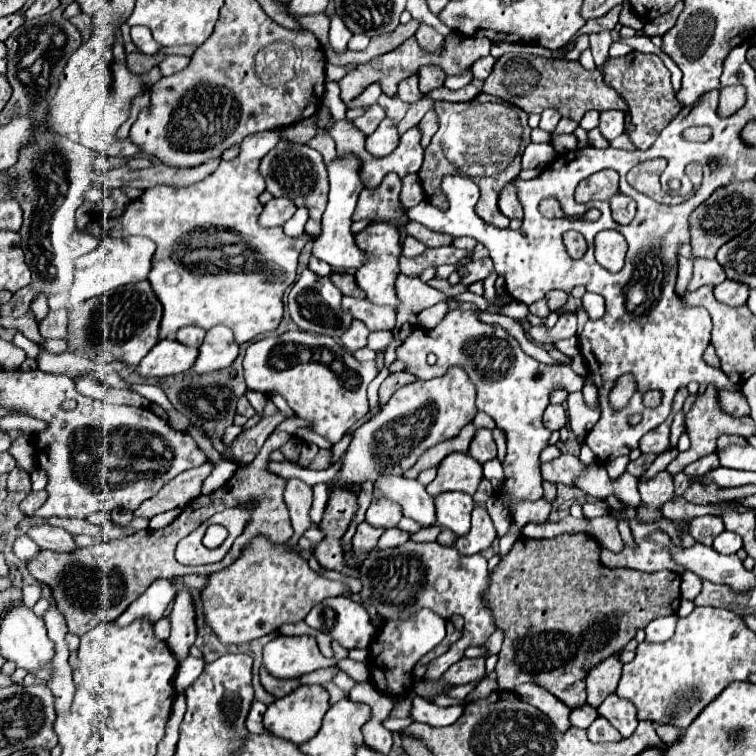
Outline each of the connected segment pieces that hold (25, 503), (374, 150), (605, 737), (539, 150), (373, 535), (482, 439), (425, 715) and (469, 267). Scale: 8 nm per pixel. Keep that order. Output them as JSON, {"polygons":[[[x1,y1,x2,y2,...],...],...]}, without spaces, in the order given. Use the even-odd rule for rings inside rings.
{"polygons":[[[38,490,38,492,30,492,22,502,20,502,20,510,24,514,34,514,42,504,46,502,46,490]],[[384,118,380,122,380,126,376,128,376,132,372,132,366,138,366,152,376,158,388,156,398,146,398,140,400,140,400,136,398,136,396,124,390,118]],[[598,716,590,726,588,726,588,738,592,742,618,742,622,736,614,730,614,726,604,720,604,716]],[[528,144,522,154,522,170,532,170,538,164,550,164,554,160,554,154,550,150,550,144]],[[366,522,358,524,356,534,354,534,354,538,352,538,352,548,354,548,354,550,364,550,364,552,372,550,372,548,378,544,378,538,382,536,382,532,384,532,382,528,372,528,372,526,366,524]],[[478,428,474,438,472,438,472,444,470,444,470,450,468,450,470,456,474,456,474,460,478,462,486,462,490,458,496,456,496,444,492,440,492,434,488,428]],[[420,696,414,698,414,706,412,706,412,718,418,722,426,722,430,726,450,726,454,724,460,716,464,714,464,706,448,706,448,708,440,708]],[[490,256,482,258,482,260,472,260,470,264,466,264,458,270,458,274,462,276,462,284,472,284,476,280,482,280,492,272,494,272,494,262]]]}

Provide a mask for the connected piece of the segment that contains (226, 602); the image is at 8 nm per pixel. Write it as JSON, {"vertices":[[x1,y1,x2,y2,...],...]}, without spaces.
{"vertices":[[256,536,228,568,208,576,208,584,200,592,202,610,206,624,222,644,244,644,262,638,284,624,304,620,318,602,346,594,348,586,314,572,294,550,296,544,298,536,282,544,274,544,268,536]]}

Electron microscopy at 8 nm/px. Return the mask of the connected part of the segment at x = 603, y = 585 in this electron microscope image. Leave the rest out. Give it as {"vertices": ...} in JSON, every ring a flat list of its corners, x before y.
{"vertices":[[578,532,578,534,560,534,556,538,548,538,548,540,530,540,530,538,518,538,510,550,510,554,506,558,502,558,502,562,494,568,490,580,490,592,486,594,490,608,494,608,494,618,496,618,496,626,502,628,506,632,502,650,500,650,500,658,496,664,496,680,500,690,514,690,516,686,524,684,524,682,532,682,538,684,542,688,546,688,548,692,552,692,556,698,560,698,562,702,566,702,570,708,572,706,582,706,586,702,586,688,584,688,584,676,586,672,598,664,598,660,604,660,606,656,610,656,610,652,622,650,626,646,626,642,630,638,634,638,634,632,638,628,644,628,650,620,660,618,660,616,670,616,676,610,676,600,680,598,680,576,676,572,670,570,662,570,662,572,654,572,654,574,646,574,640,570,632,570,632,568,608,568,602,564,600,560,600,552,602,548,598,546,598,540,588,534,588,532]]}

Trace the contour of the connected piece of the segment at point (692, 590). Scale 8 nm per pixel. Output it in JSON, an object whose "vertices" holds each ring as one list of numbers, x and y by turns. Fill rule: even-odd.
{"vertices":[[688,570,682,574,682,598,694,600,700,592,700,586,702,586,700,576,696,576,694,572,688,572]]}

